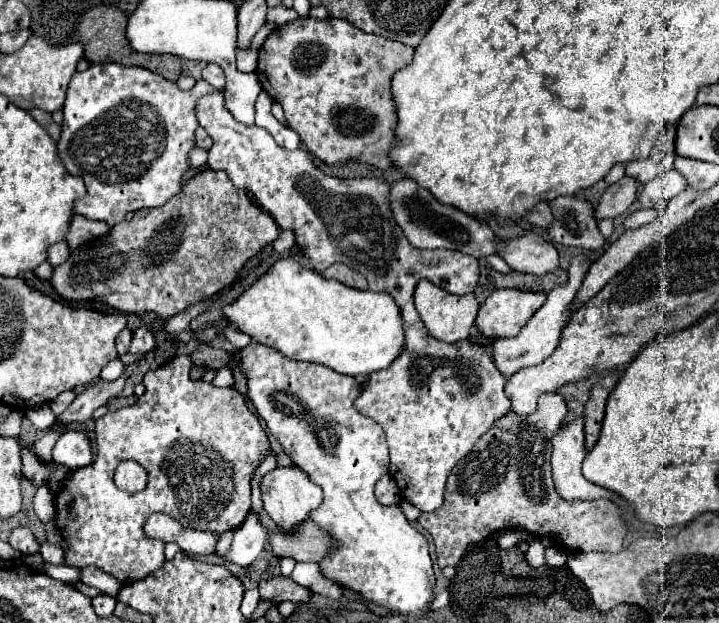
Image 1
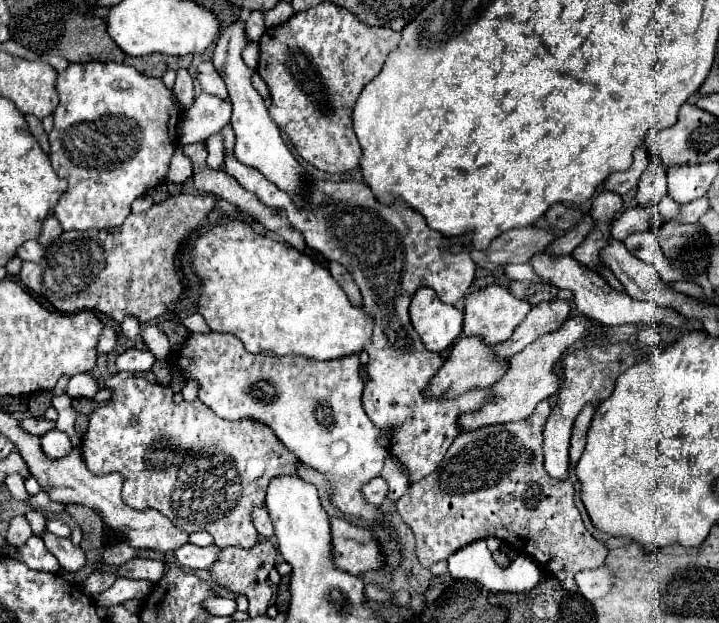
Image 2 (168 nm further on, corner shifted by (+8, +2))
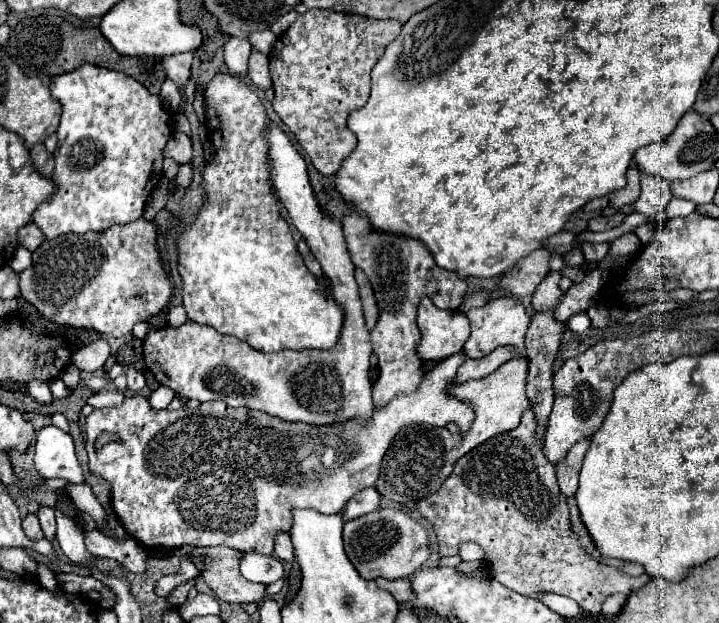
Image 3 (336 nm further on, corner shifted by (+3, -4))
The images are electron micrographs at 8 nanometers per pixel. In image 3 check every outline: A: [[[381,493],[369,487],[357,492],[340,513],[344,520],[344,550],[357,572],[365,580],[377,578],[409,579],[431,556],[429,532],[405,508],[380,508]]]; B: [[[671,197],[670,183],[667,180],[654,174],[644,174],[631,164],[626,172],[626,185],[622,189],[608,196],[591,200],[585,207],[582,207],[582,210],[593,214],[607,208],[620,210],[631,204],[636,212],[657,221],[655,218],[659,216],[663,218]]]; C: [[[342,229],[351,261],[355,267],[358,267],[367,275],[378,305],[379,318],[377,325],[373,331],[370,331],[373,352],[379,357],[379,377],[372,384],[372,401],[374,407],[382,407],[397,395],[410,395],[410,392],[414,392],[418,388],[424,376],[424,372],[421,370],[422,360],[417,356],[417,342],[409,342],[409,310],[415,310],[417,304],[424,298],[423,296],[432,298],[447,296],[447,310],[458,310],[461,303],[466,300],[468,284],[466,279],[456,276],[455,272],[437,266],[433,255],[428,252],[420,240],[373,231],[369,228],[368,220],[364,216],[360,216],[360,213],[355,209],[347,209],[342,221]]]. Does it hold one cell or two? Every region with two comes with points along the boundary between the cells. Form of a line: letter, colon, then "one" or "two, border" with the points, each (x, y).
A: two, border (379, 508), (361, 515), (344, 521)
B: two, border (641, 172), (639, 177), (639, 195), (632, 204)
C: one

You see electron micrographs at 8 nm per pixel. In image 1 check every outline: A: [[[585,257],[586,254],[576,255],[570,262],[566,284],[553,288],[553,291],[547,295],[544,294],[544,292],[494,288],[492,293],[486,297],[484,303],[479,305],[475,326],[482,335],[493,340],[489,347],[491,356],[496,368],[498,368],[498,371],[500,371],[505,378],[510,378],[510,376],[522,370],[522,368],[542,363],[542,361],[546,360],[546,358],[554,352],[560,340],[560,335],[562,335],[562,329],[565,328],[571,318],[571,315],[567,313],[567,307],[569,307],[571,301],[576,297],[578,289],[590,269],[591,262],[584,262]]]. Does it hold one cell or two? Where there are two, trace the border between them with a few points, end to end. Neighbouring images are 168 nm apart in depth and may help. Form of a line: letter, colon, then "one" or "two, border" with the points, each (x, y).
A: two, border (547, 295), (541, 306), (515, 335), (500, 336), (492, 339)

